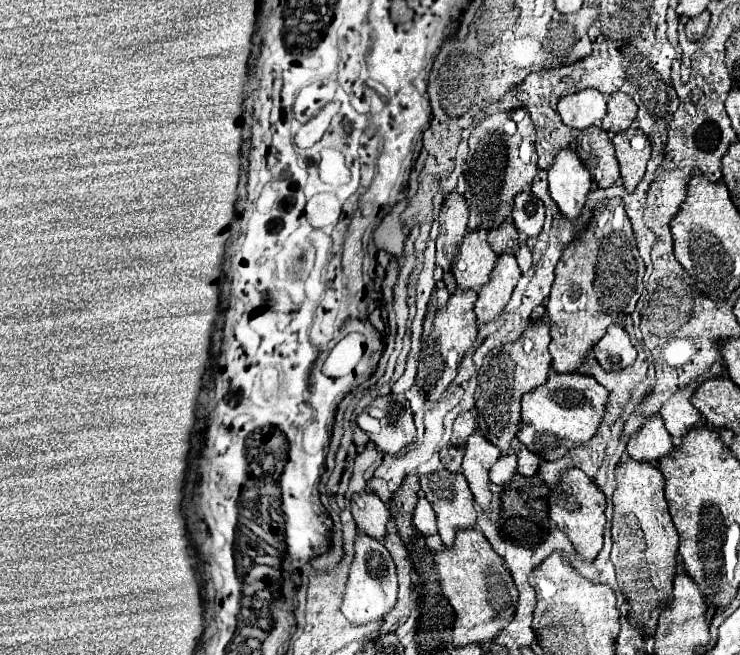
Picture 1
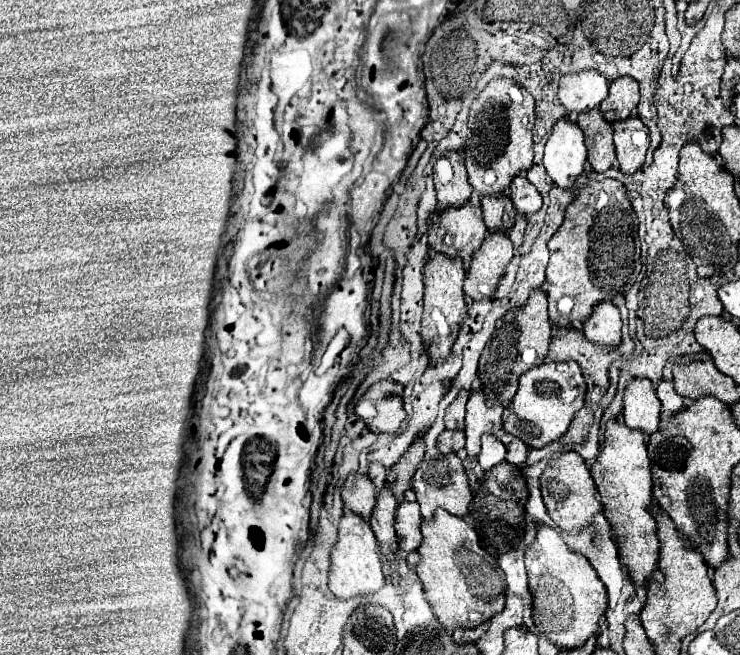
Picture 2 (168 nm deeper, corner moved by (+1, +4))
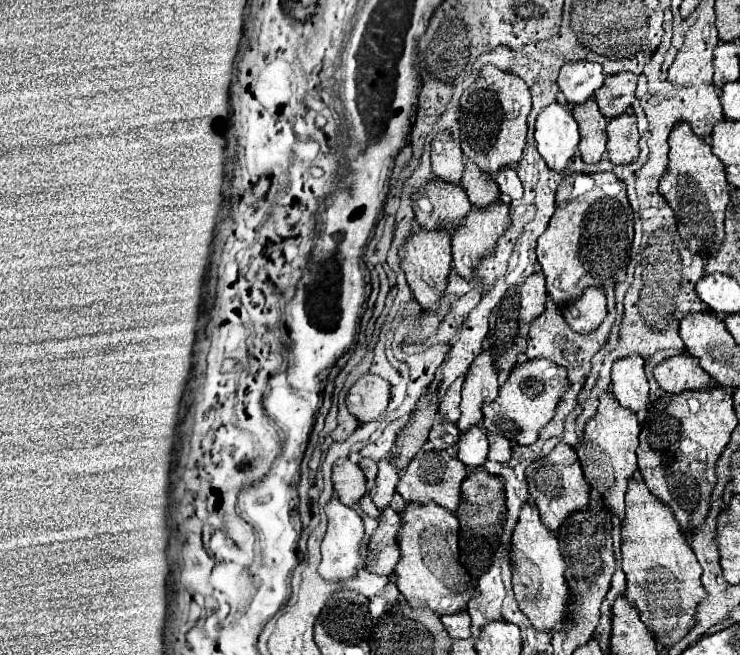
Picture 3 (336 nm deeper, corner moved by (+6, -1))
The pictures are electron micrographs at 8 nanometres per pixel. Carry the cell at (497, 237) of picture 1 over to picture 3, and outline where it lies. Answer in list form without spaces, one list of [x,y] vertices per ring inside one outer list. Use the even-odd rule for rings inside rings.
[[[466,162],[466,170],[462,176],[462,188],[466,190],[470,202],[476,208],[488,208],[492,204],[500,202],[500,188],[492,176],[486,176],[484,172],[478,172],[474,164]]]

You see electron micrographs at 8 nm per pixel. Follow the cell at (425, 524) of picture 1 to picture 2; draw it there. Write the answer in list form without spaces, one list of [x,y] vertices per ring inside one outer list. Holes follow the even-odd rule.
[[[399,503],[395,511],[395,533],[399,539],[399,551],[409,553],[419,547],[421,543],[421,511],[419,503]]]

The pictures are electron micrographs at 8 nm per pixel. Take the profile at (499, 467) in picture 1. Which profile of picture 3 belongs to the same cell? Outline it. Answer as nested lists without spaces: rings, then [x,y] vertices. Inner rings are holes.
[[[474,426],[466,434],[460,434],[458,460],[462,460],[470,468],[484,466],[484,462],[488,460],[488,438],[478,426]]]

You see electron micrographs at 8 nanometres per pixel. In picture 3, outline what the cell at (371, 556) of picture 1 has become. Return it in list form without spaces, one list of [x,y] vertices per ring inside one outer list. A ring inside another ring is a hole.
[[[332,498],[326,504],[326,514],[328,514],[328,530],[326,530],[326,536],[322,540],[322,562],[320,562],[318,572],[326,582],[354,580],[358,566],[362,564],[362,558],[360,558],[360,542],[364,538],[362,518],[356,514],[356,510],[344,506],[336,498]]]

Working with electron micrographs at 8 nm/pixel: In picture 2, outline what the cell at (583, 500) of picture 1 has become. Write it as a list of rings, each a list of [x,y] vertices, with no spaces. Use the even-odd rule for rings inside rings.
[[[567,451],[547,463],[541,475],[541,495],[549,517],[555,521],[555,525],[559,525],[567,533],[579,533],[581,529],[589,527],[595,513],[601,511],[597,487],[589,475],[585,461],[575,451]]]

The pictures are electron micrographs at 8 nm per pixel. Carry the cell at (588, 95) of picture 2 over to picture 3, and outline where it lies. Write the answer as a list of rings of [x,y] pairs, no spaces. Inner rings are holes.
[[[586,60],[566,62],[558,76],[560,92],[566,104],[570,106],[584,104],[588,98],[594,96],[598,88],[602,88],[602,82],[604,82],[602,66]]]

